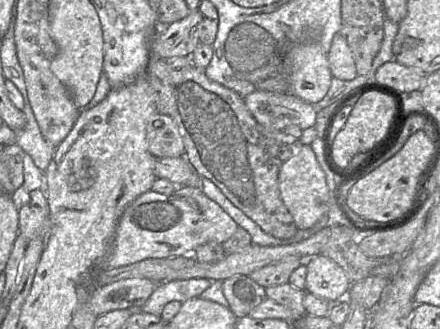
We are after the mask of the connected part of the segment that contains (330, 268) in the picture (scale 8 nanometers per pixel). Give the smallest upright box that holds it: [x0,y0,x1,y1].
[305,254,352,303]

